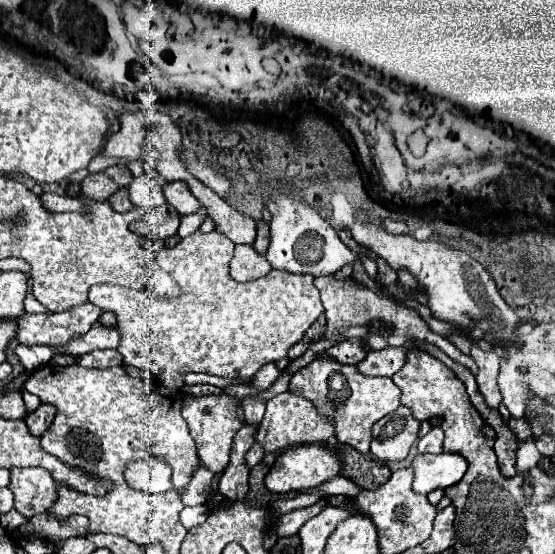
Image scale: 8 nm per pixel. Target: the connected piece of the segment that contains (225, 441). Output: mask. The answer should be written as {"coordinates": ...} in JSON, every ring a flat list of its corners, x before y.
{"coordinates":[[188,394,182,400,182,418,186,420,186,424,190,428,190,436,196,442,198,458,204,466,208,466,208,470,214,470,214,474,220,474,228,466,232,438,246,424,244,412,242,412,242,418,240,418,240,412,242,412,242,404,238,402,238,398,232,398,228,394,200,396,200,398]]}

